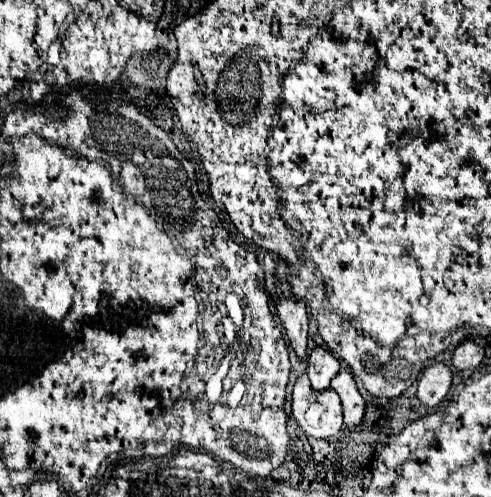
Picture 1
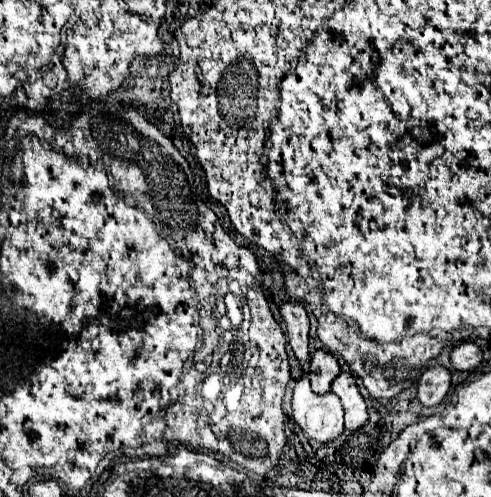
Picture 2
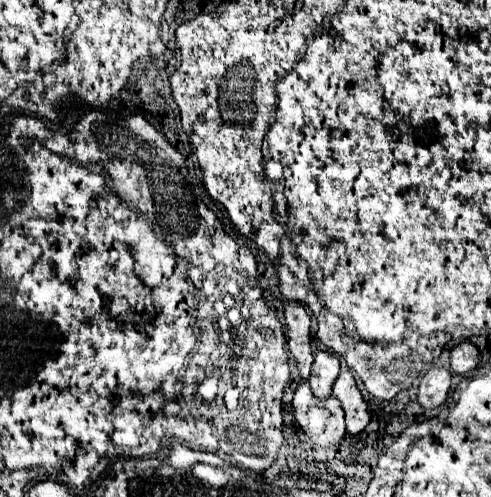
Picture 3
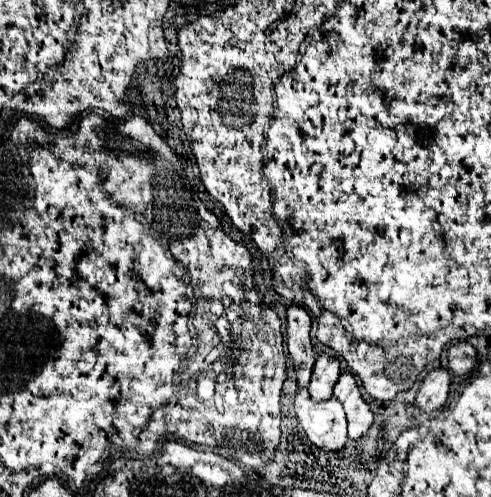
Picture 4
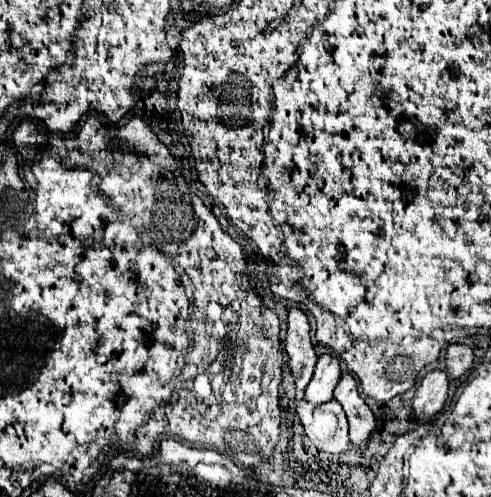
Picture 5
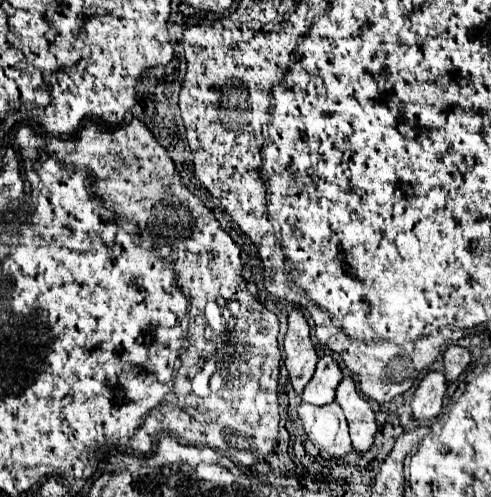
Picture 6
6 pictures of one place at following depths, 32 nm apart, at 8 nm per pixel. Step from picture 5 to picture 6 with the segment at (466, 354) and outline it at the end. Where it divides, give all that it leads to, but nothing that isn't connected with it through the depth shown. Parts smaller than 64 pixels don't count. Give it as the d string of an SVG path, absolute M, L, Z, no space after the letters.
M450 346L444 352L444 372L446 380L456 380L472 364L472 352L464 346Z

